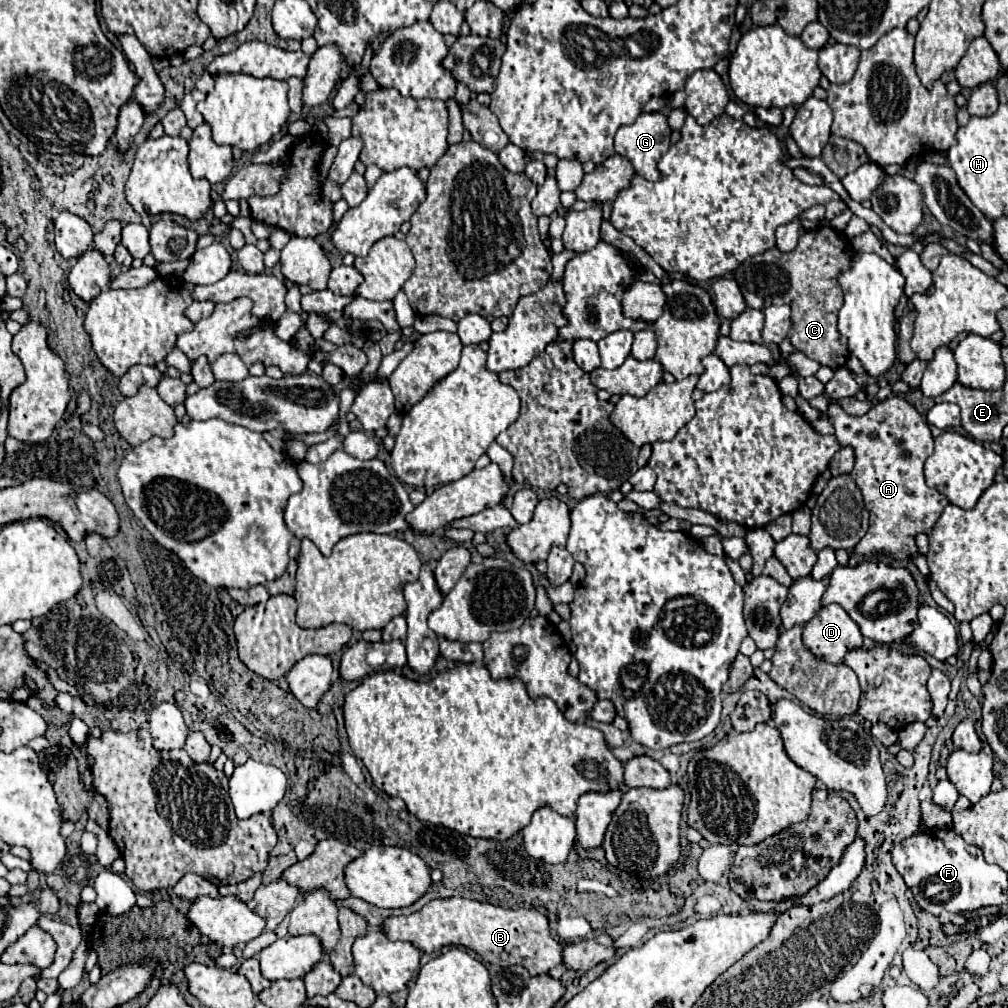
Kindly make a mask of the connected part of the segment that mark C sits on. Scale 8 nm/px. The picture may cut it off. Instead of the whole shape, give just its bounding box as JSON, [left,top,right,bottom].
[734,228,852,370]

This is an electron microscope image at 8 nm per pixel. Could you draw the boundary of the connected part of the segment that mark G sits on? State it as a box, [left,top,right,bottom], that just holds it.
[614,112,670,180]

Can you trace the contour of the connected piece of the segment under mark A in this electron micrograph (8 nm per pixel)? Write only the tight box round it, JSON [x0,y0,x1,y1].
[828,396,948,558]

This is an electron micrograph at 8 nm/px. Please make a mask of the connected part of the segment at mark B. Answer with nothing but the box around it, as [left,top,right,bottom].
[382,896,564,976]

